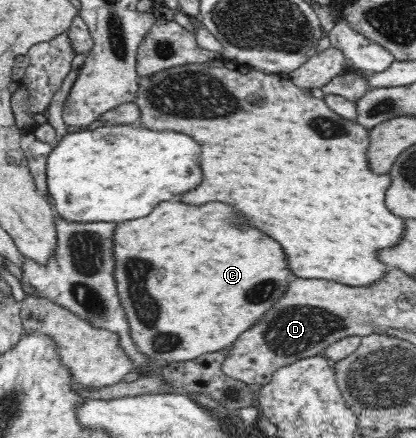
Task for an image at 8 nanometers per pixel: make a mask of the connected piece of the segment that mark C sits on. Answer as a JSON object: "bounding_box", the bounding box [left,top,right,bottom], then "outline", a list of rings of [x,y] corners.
{"bounding_box":[112,203,288,364],"outline":[[[158,203],[148,217],[116,225],[112,251],[116,289],[130,337],[140,353],[161,364],[190,361],[203,353],[228,347],[236,335],[262,317],[288,283],[280,245],[256,229],[240,225],[224,203]]]}

